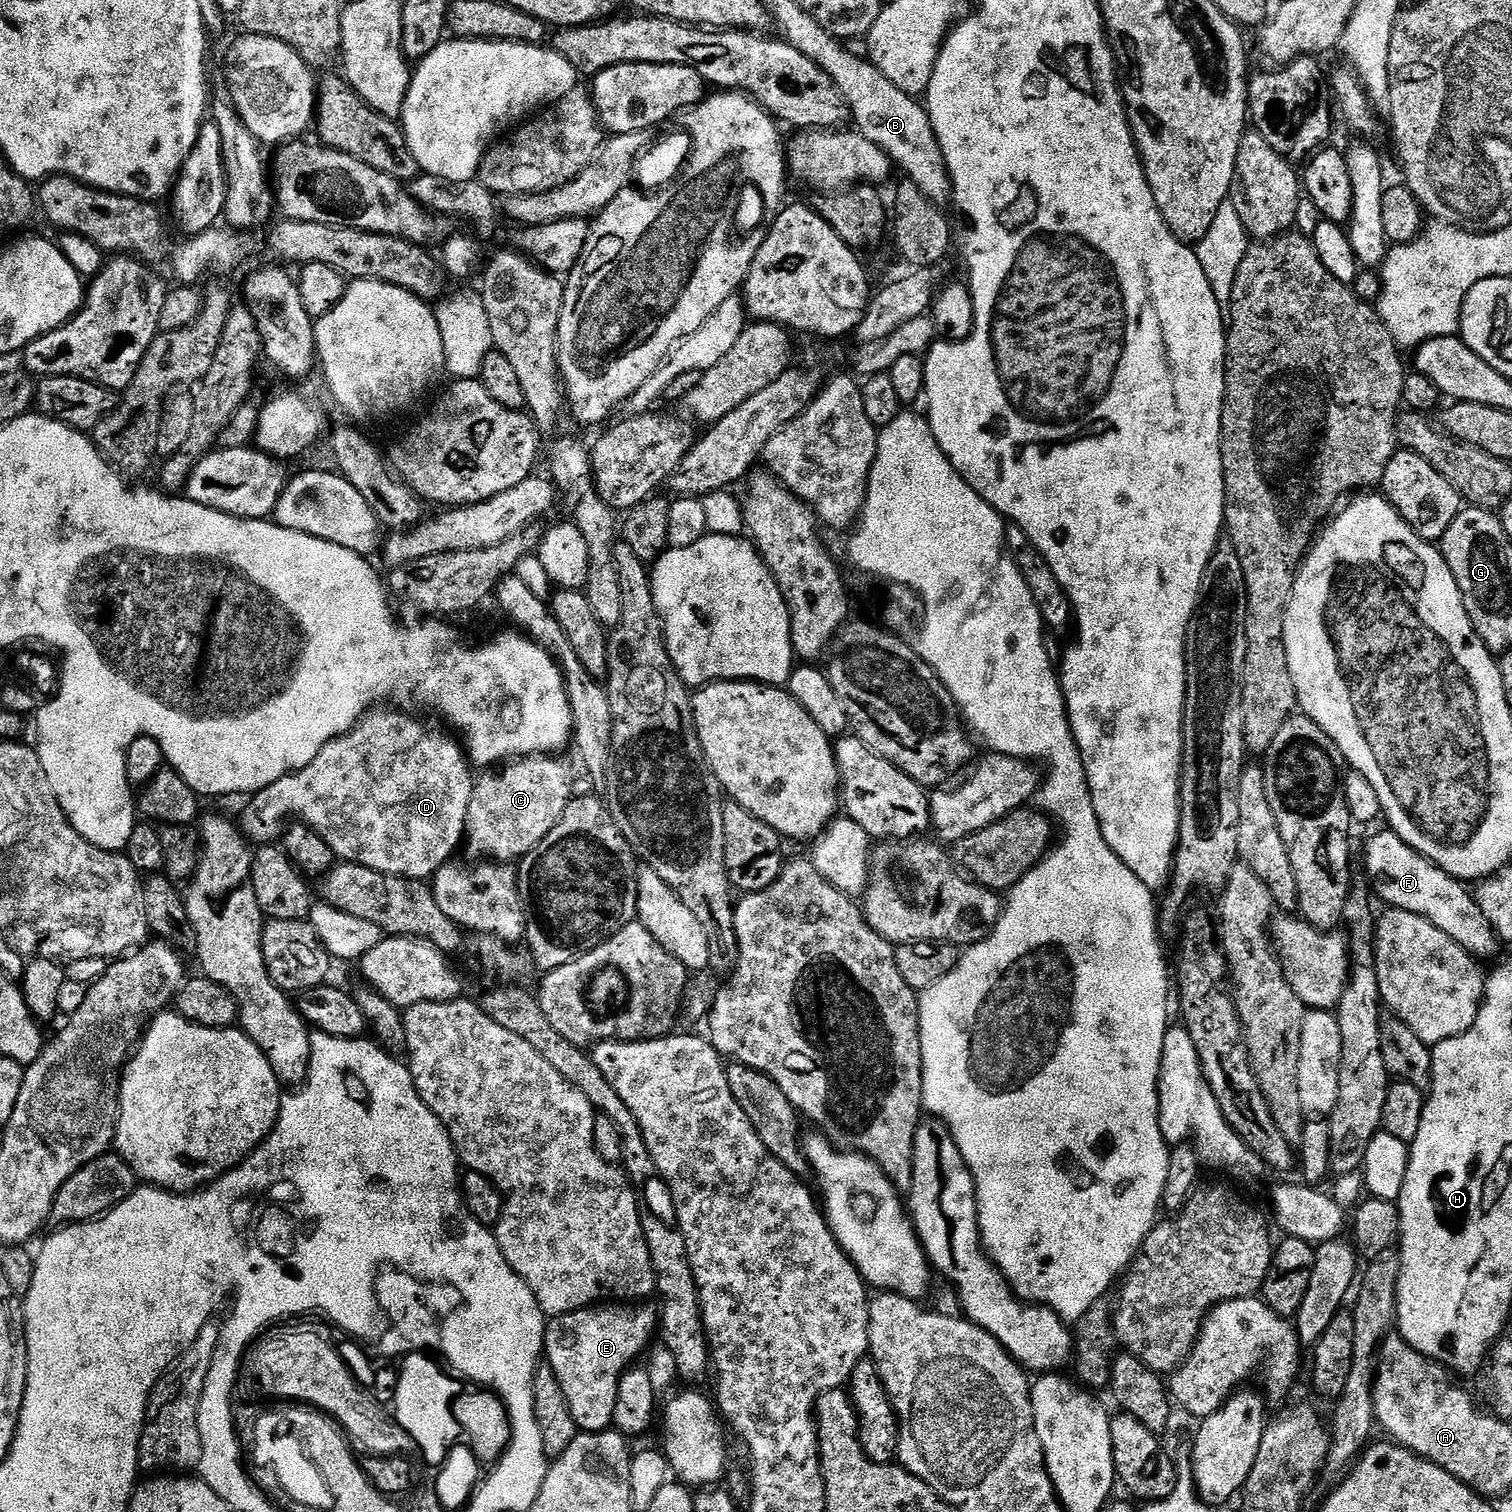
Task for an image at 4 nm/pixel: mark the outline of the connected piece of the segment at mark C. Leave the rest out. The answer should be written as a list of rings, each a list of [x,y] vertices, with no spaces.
[[[552,754],[538,756],[522,756],[511,762],[501,763],[491,770],[484,770],[475,777],[470,794],[470,806],[466,806],[466,826],[463,843],[468,844],[468,852],[476,862],[516,862],[519,861],[562,818],[568,803],[574,798],[572,792],[572,772],[566,765]]]

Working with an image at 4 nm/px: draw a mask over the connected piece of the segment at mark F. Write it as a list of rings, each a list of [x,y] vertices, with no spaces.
[[[1383,831],[1369,838],[1368,849],[1364,852],[1364,868],[1368,871],[1374,896],[1376,891],[1377,898],[1385,900],[1388,908],[1410,910],[1410,914],[1418,914],[1434,922],[1442,934],[1450,934],[1450,938],[1454,938],[1454,942],[1458,942],[1458,946],[1462,946],[1474,958],[1492,956],[1502,948],[1500,937],[1490,926],[1486,914],[1482,914],[1475,895],[1467,892],[1464,889],[1467,887],[1461,881],[1402,842],[1396,832]]]

